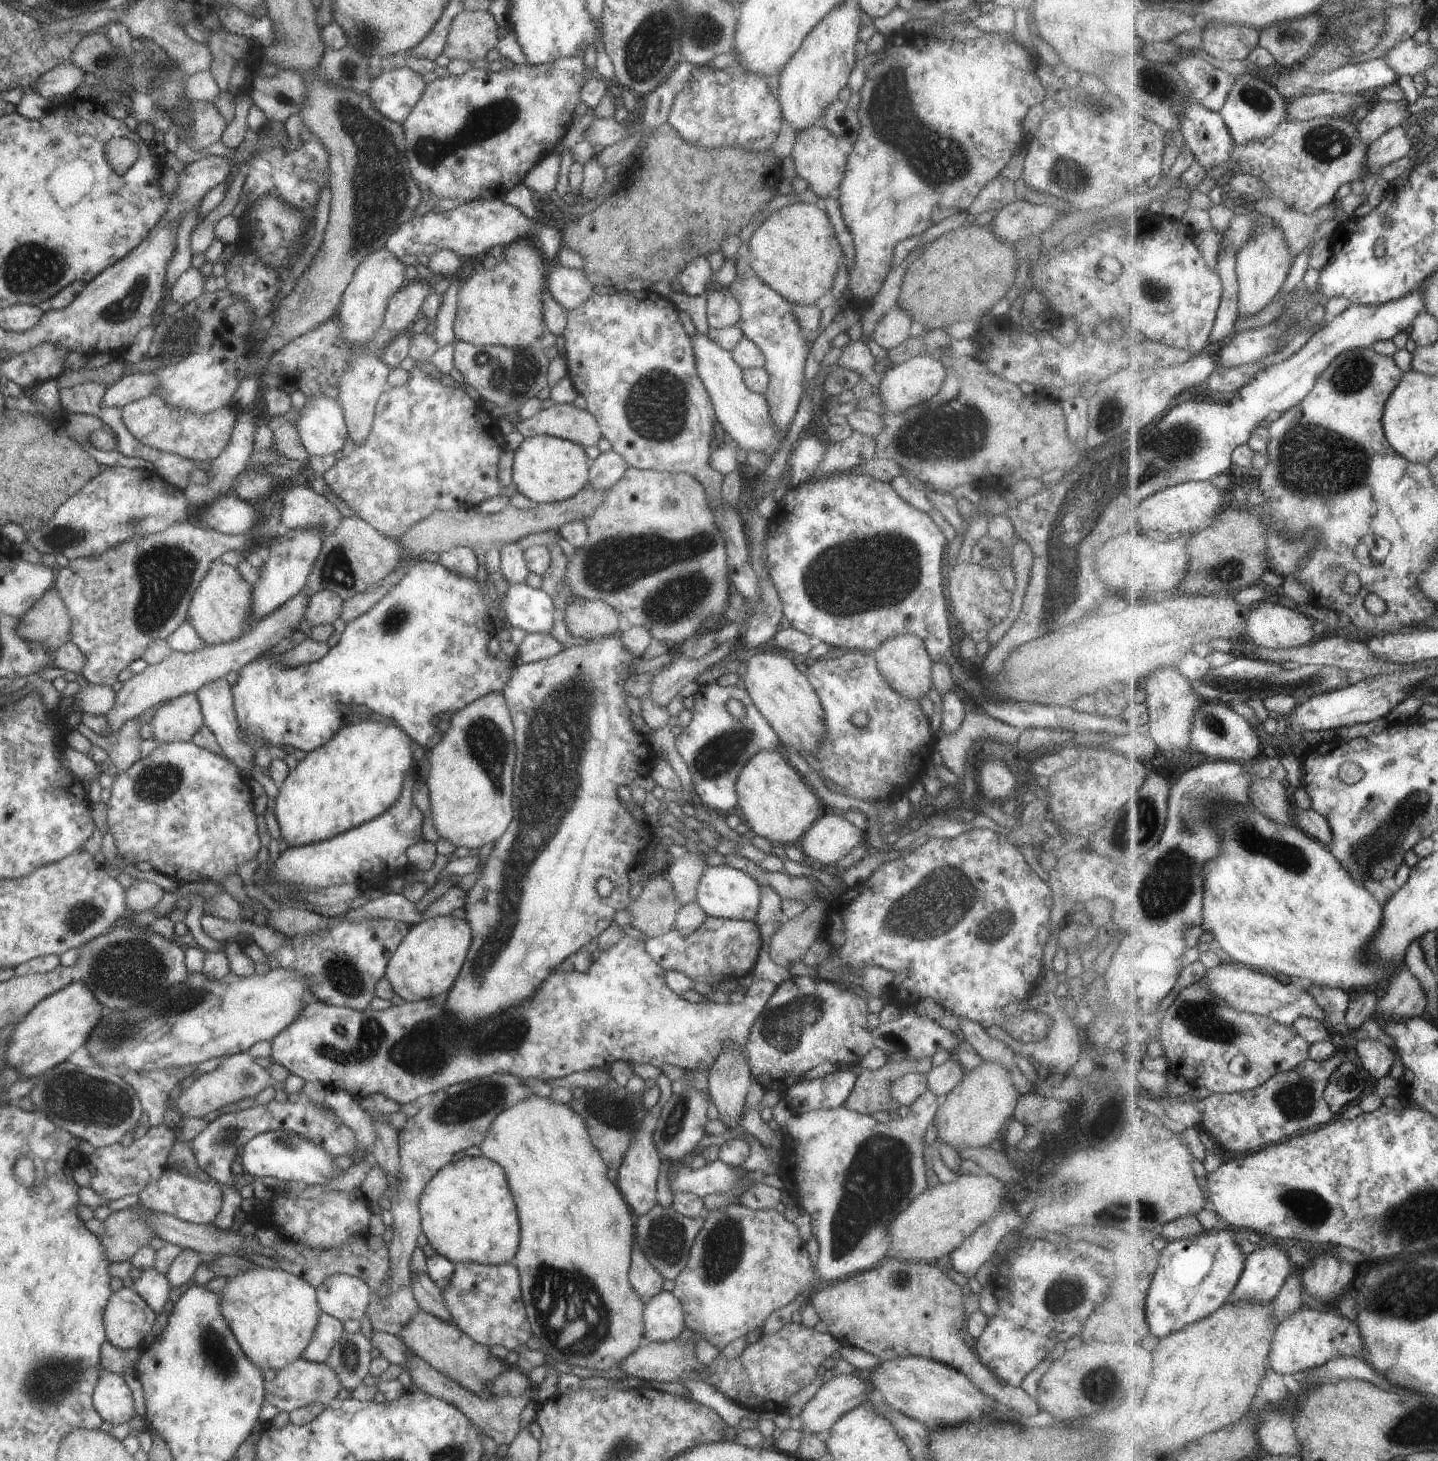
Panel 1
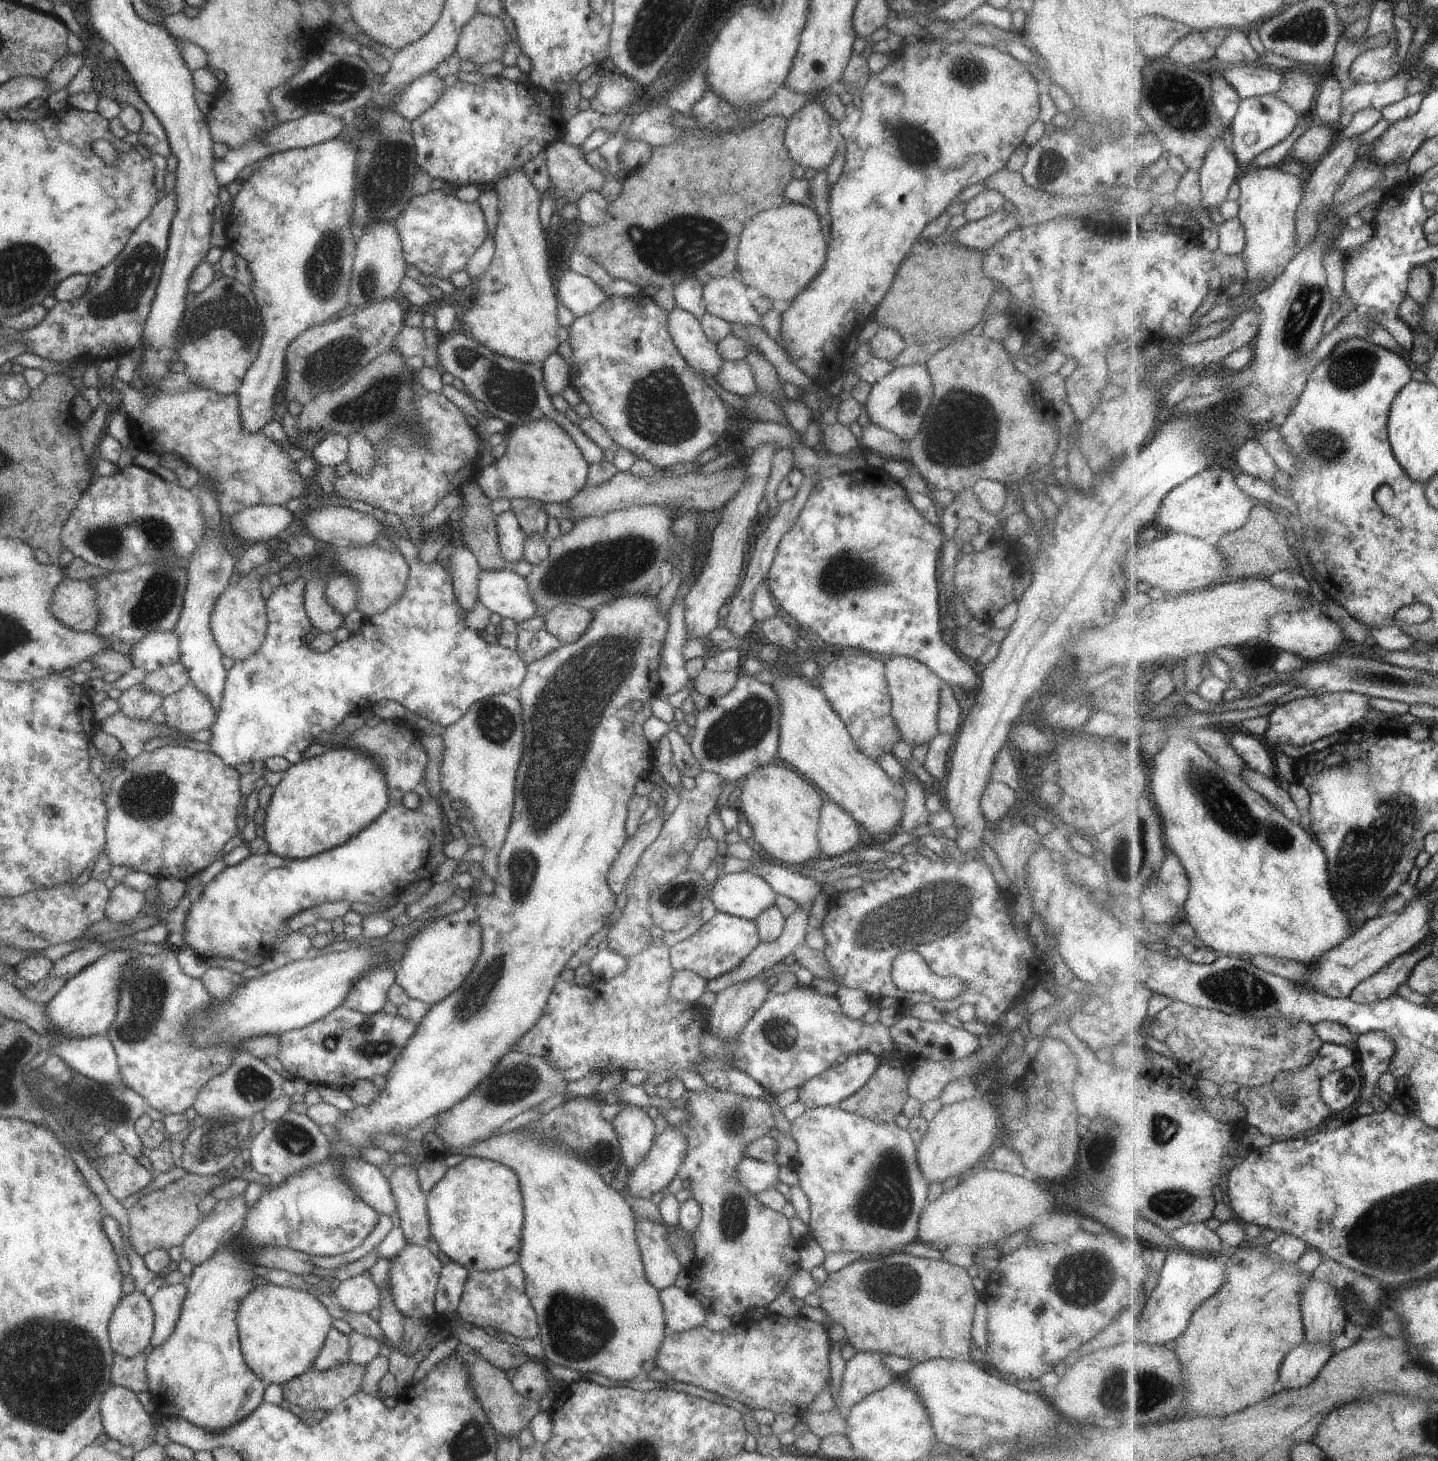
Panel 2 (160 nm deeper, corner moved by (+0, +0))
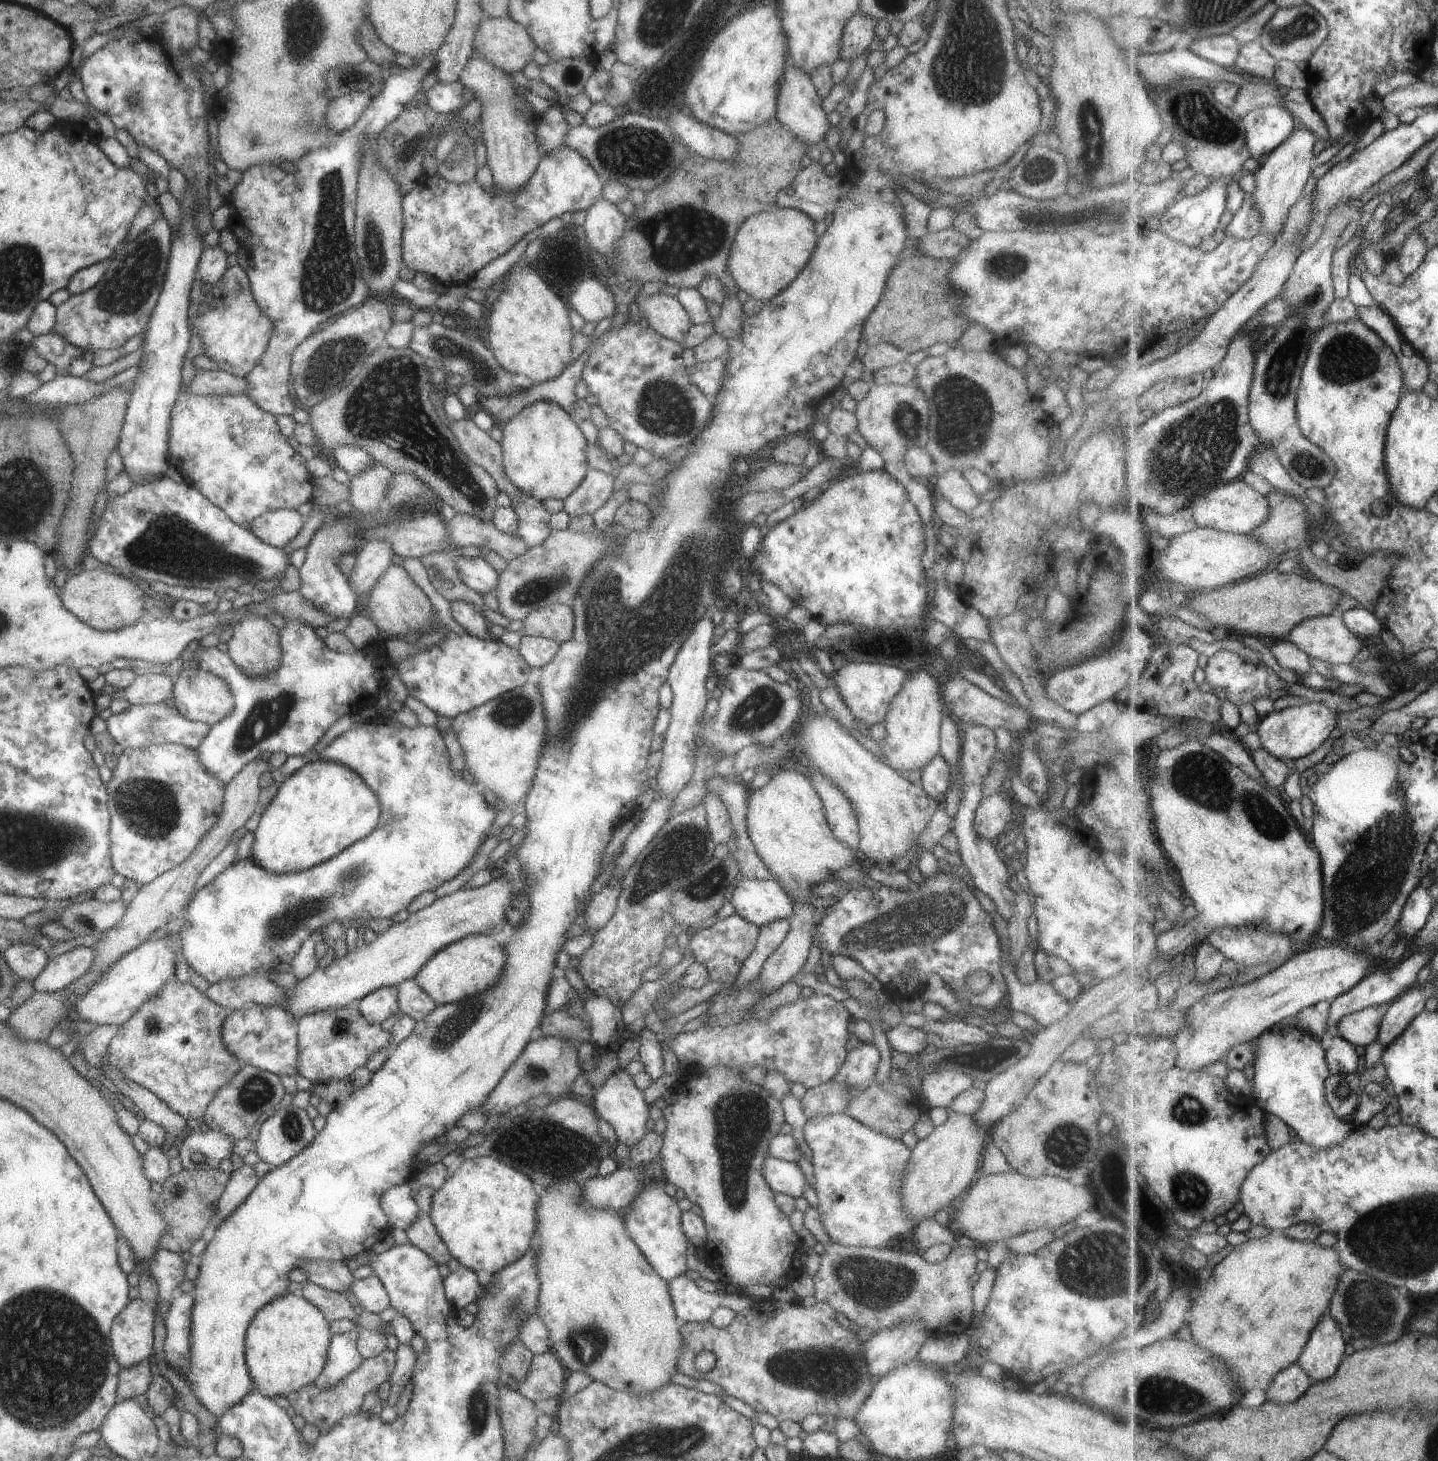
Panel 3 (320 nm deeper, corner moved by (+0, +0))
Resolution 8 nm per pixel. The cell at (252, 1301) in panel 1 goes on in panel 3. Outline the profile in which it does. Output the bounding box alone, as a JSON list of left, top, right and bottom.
[244,1289,331,1399]

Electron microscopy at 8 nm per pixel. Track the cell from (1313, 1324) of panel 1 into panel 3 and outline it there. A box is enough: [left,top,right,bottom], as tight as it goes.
[1266,1363,1313,1404]

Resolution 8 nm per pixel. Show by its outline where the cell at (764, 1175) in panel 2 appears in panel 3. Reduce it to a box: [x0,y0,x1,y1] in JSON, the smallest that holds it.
[759,1157,806,1199]

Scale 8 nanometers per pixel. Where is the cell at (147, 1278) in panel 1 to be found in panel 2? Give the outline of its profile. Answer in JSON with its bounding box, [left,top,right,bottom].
[149,1284,185,1346]

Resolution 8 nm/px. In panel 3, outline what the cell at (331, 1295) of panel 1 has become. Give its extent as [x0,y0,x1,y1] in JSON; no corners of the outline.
[348,1276,389,1314]

